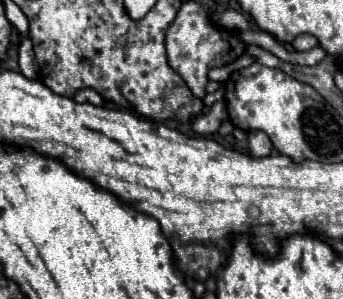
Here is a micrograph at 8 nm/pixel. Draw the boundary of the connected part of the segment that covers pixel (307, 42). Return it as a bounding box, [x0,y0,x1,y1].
[292,34,318,52]

